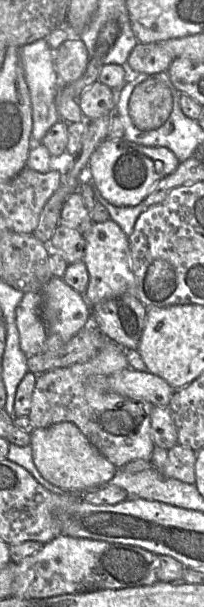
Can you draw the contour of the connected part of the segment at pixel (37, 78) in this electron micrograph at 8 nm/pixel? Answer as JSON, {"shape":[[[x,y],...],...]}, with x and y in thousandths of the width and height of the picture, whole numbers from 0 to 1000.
{"shape":[[[196,64],[93,79],[93,89],[157,175],[162,209],[152,227],[172,236],[201,236],[206,227],[245,211],[294,199],[270,161],[304,137],[270,112],[270,86],[245,79],[225,64]]]}

